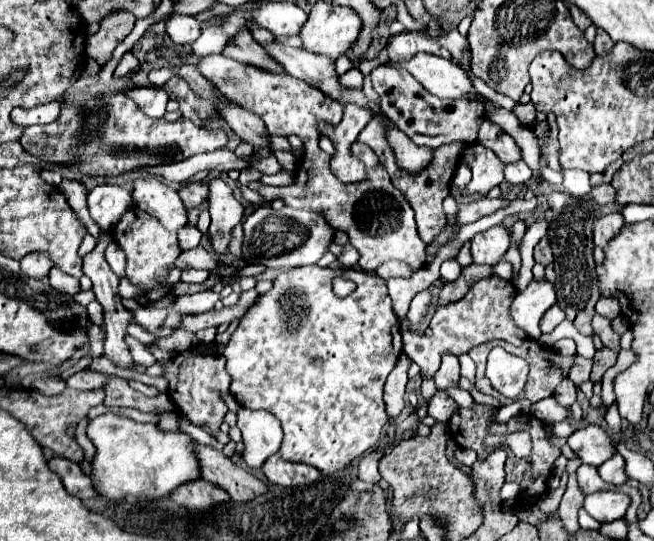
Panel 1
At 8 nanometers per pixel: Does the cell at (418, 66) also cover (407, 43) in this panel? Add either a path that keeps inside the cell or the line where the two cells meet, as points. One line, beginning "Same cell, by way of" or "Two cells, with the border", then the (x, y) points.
Two cells, with the border (401, 64), (405, 64), (406, 61), (409, 61), (414, 55), (421, 52), (431, 53), (444, 59), (451, 58)

